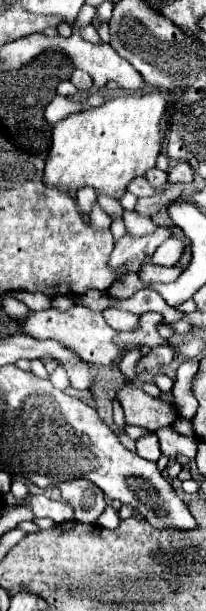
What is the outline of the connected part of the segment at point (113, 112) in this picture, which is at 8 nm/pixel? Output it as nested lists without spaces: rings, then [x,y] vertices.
[[[154,88],[148,92],[136,90],[130,96],[114,96],[98,108],[68,114],[54,124],[44,182],[70,194],[76,194],[82,186],[92,186],[96,192],[116,198],[116,192],[126,190],[134,176],[144,176],[146,170],[156,166],[162,148],[160,122],[168,106],[168,92]]]

